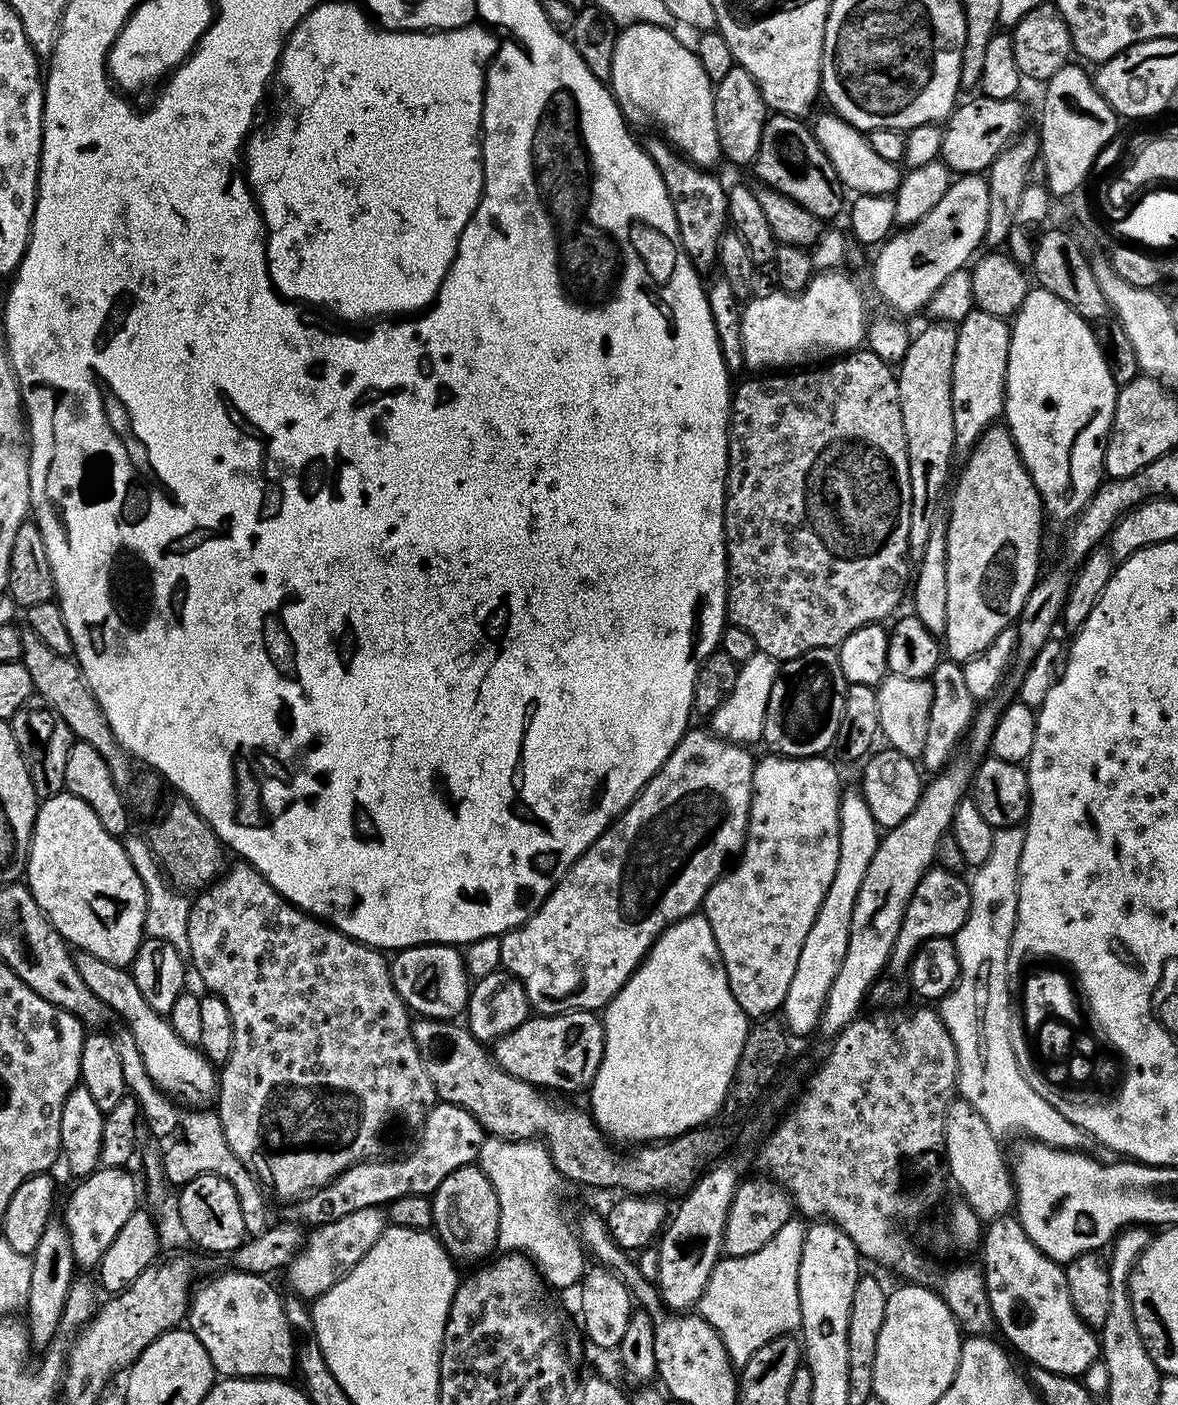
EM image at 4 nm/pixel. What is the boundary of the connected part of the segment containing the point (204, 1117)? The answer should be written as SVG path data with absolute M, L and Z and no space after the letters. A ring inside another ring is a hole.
M118 1034L112 1036L112 1041L114 1042L114 1046L118 1049L118 1058L122 1058L122 1078L126 1078L126 1086L128 1087L129 1093L136 1097L136 1103L138 1105L138 1112L139 1115L142 1117L143 1123L144 1120L148 1123L148 1132L150 1135L156 1139L156 1144L160 1149L158 1149L158 1155L160 1158L160 1163L164 1169L164 1179L167 1181L169 1185L176 1184L175 1186L183 1186L188 1184L190 1181L195 1178L195 1176L200 1176L204 1172L212 1172L216 1176L221 1176L222 1178L226 1178L226 1182L230 1182L230 1186L234 1186L234 1190L238 1194L238 1202L242 1206L242 1214L244 1215L244 1227L247 1229L249 1233L256 1234L261 1231L265 1227L264 1224L264 1196L260 1191L262 1191L262 1185L259 1180L253 1176L252 1171L241 1162L241 1160L236 1157L234 1154L234 1150L230 1150L230 1146L226 1142L226 1134L222 1130L222 1122L220 1121L219 1115L215 1111L212 1112L204 1112L208 1110L201 1110L199 1107L196 1106L185 1106L183 1103L177 1102L172 1099L172 1097L167 1096L161 1088L155 1084L152 1079L150 1078L150 1074L146 1074L146 1066L142 1062L142 1054L138 1050L138 1046L134 1042L134 1038L131 1034L123 1034L124 1036L119 1036Z

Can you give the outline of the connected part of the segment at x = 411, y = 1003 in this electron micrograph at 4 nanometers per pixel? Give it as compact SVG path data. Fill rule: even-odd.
M419 944L413 948L401 948L391 957L390 967L398 994L417 1017L452 1020L467 1009L470 977L464 968L459 947L451 944Z

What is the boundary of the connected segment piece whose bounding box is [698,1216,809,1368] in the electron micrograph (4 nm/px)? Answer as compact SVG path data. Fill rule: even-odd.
M798 1216L789 1218L761 1250L744 1256L724 1256L712 1267L698 1305L699 1315L723 1338L733 1367L743 1368L768 1341L793 1333L800 1324L798 1270L809 1225Z

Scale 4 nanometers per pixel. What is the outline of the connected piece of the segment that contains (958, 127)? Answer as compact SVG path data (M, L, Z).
M977 95L977 100L968 98L957 103L940 133L939 159L953 174L980 174L991 164L1010 141L1021 131L1020 108L1015 99L995 100L989 96Z

